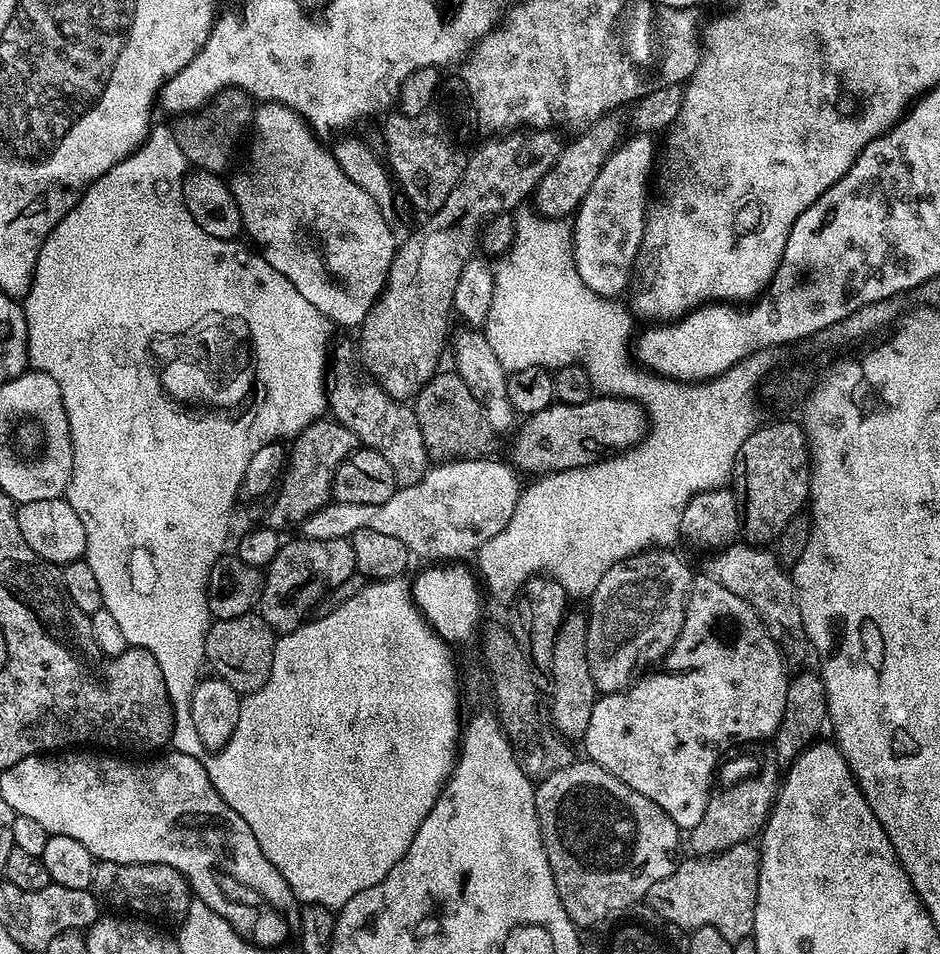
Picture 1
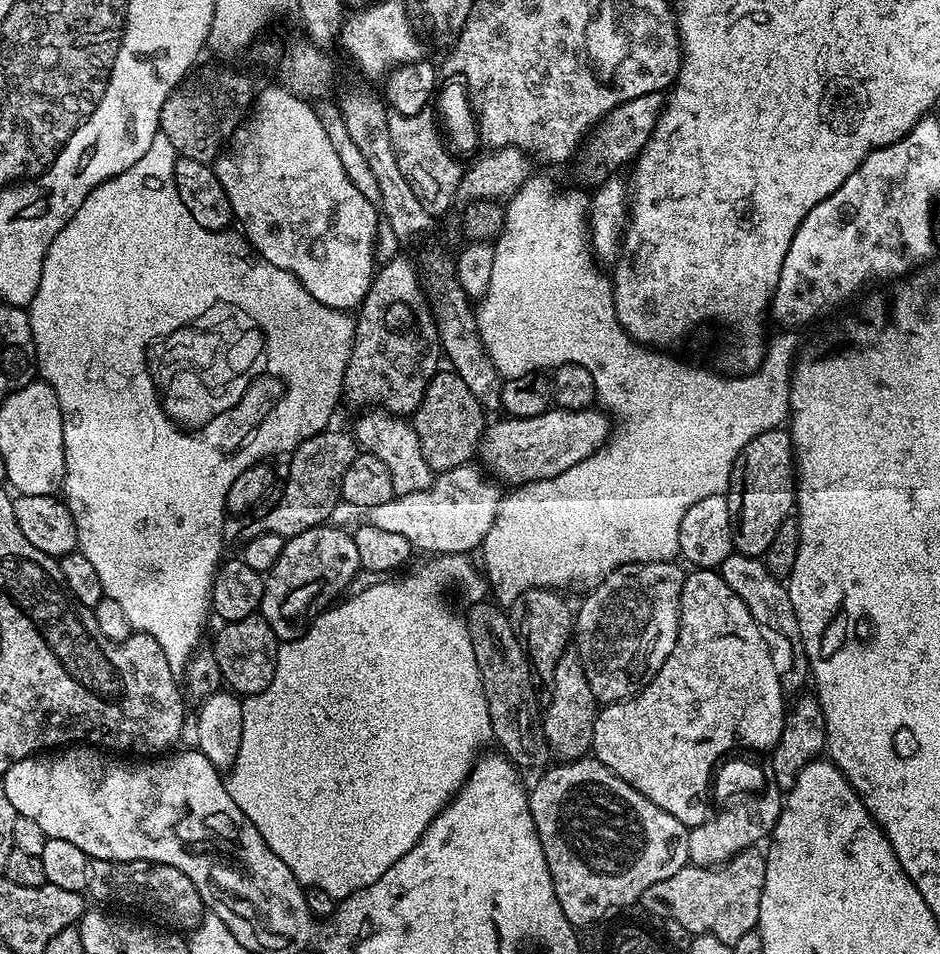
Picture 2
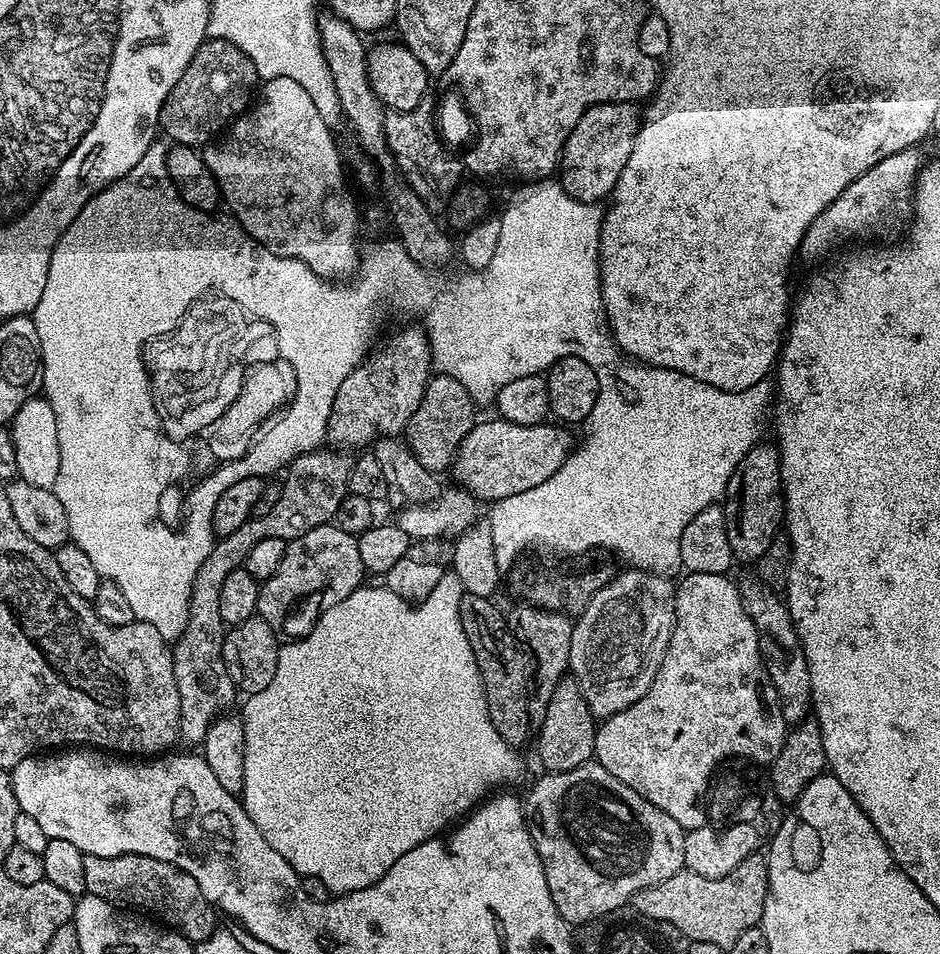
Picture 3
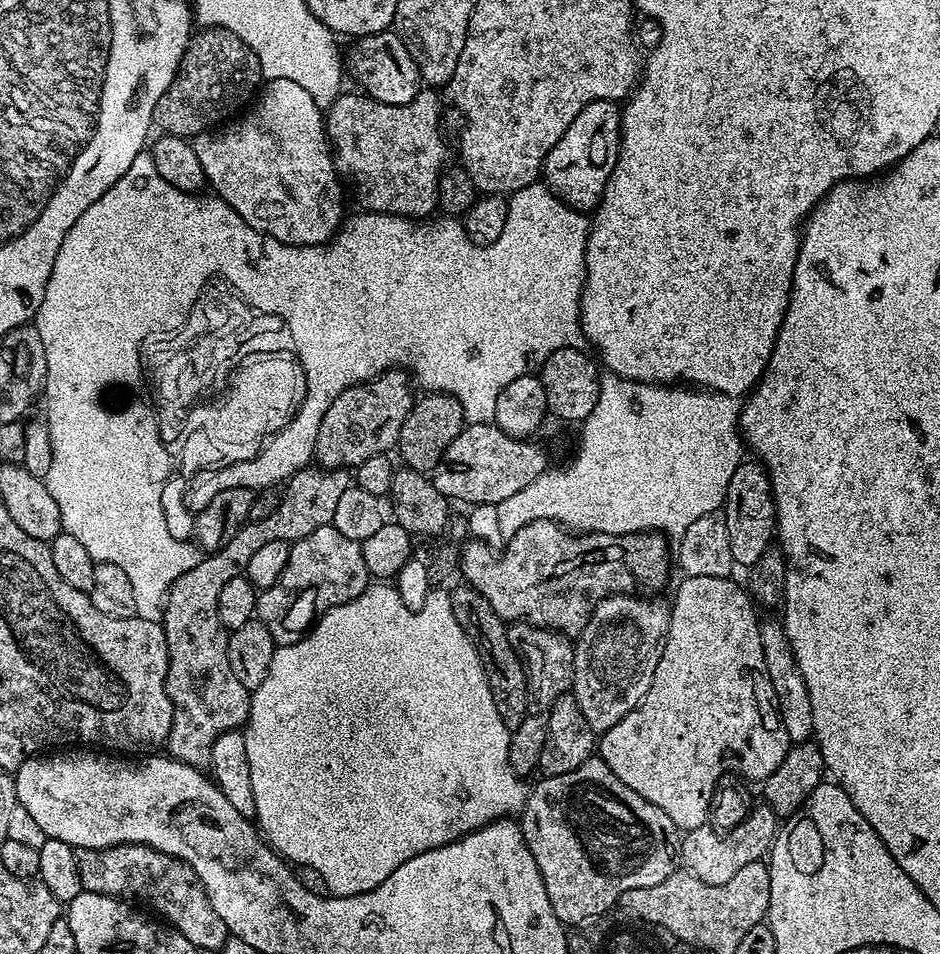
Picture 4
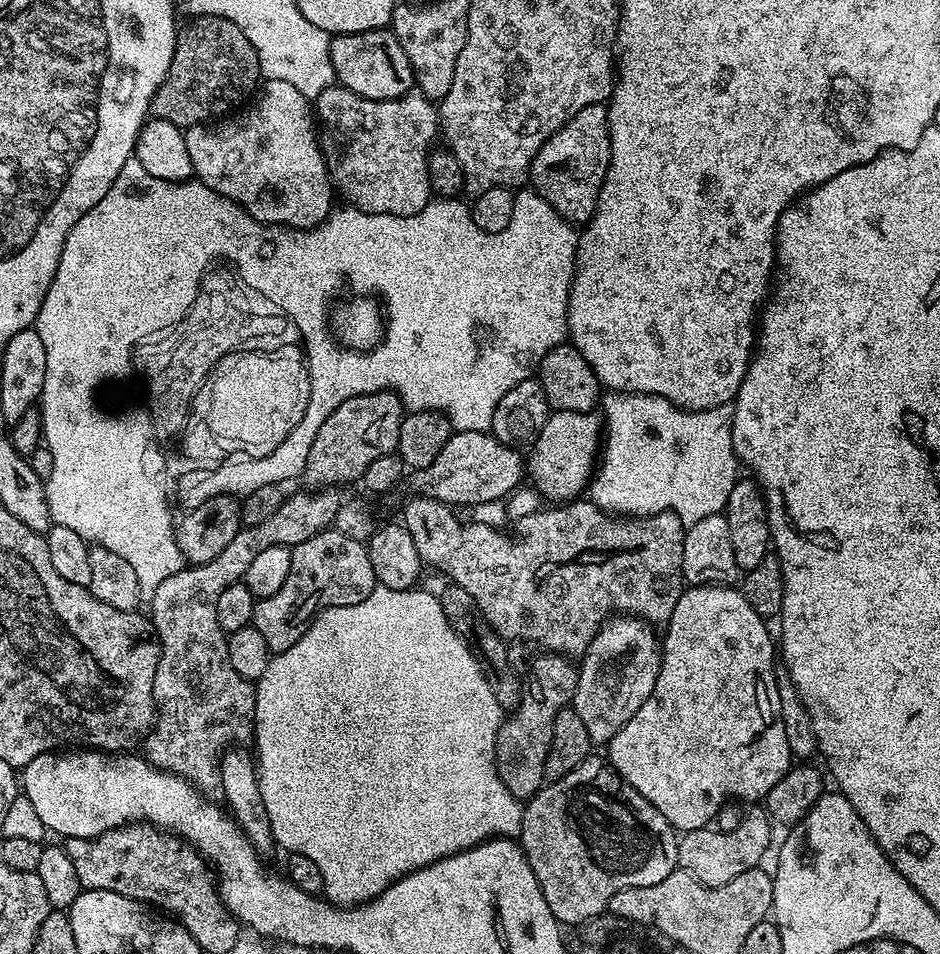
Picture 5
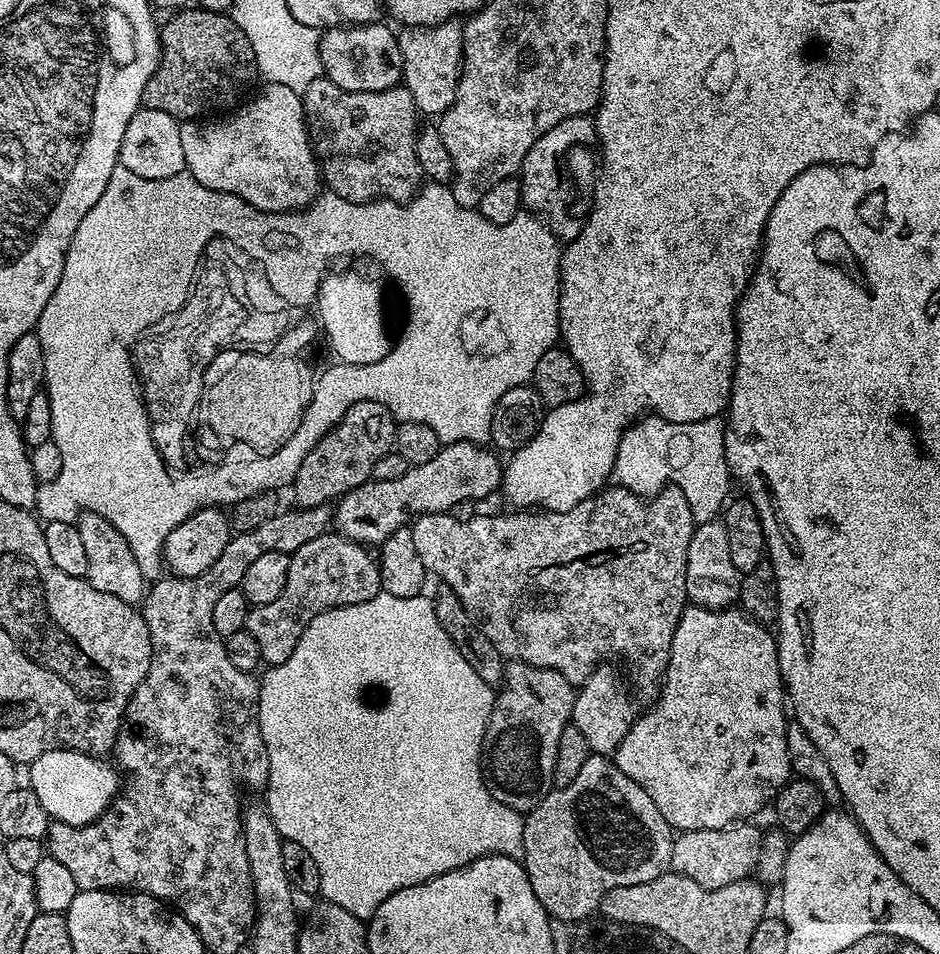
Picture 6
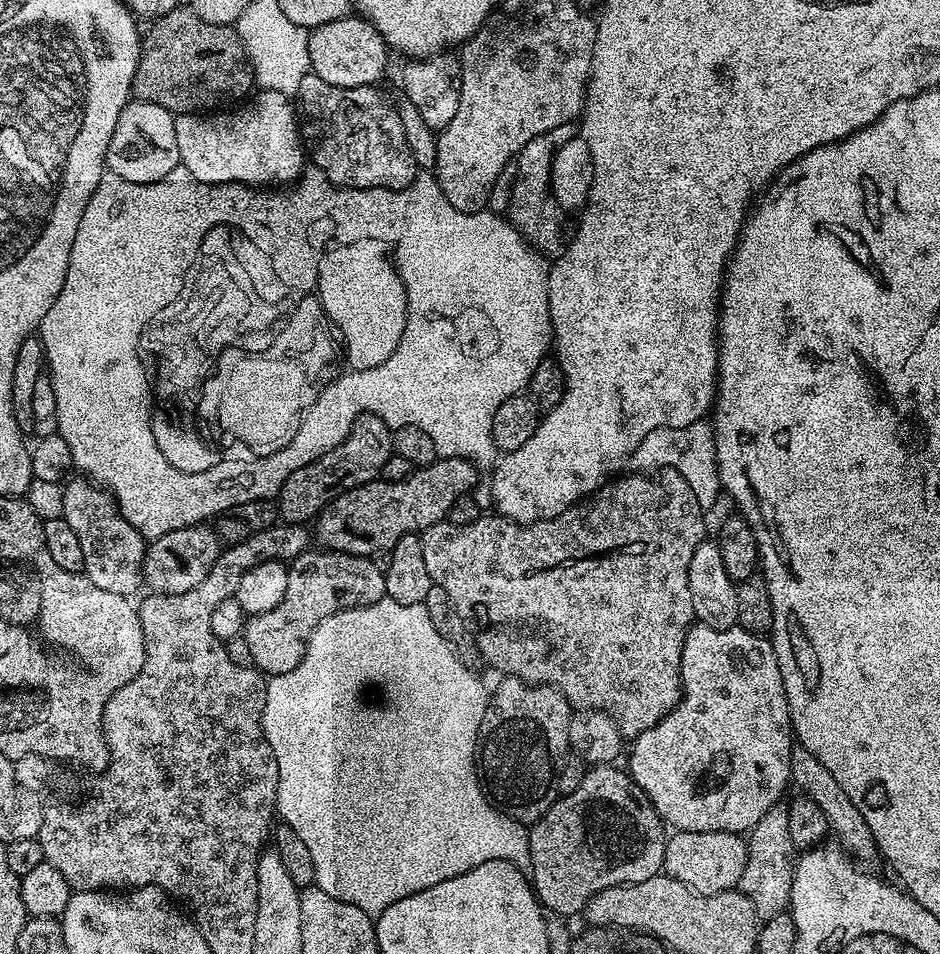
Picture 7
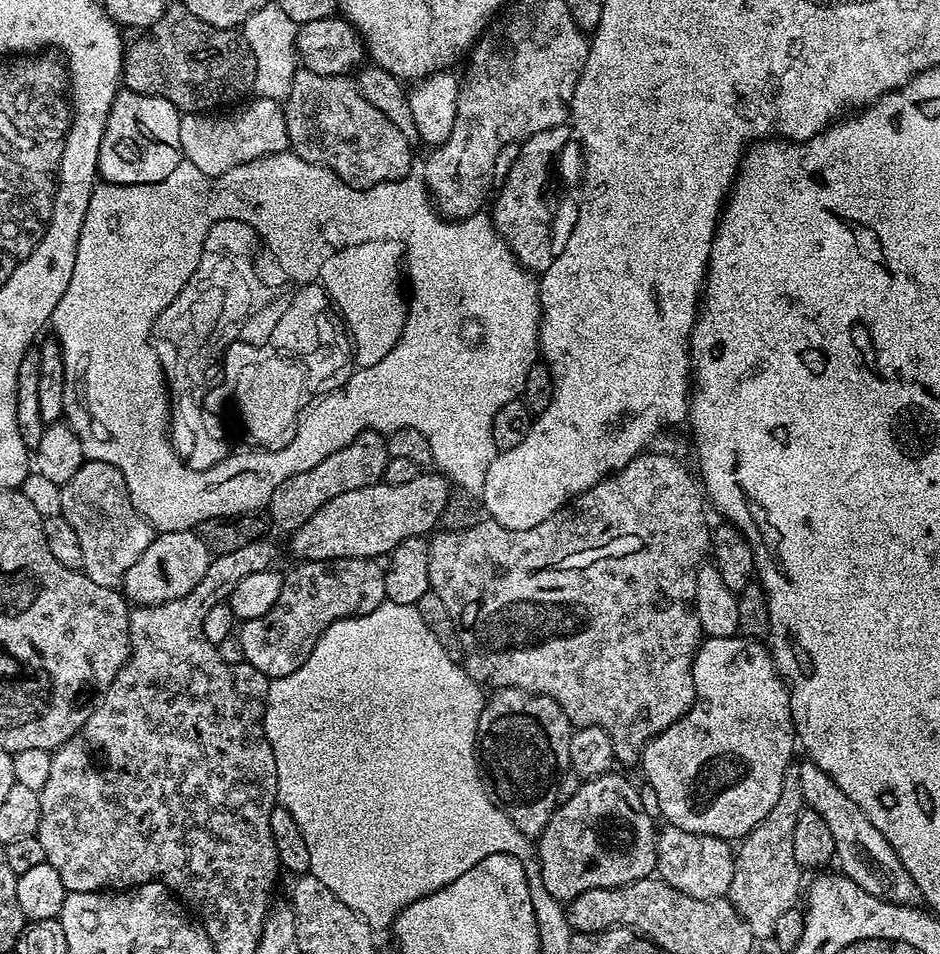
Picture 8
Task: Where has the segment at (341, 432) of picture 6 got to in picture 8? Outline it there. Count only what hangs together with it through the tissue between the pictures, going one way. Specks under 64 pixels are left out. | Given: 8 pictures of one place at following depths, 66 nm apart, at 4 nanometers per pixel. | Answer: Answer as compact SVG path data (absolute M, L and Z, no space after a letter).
M364 432L354 442L350 442L350 446L342 446L342 450L338 450L338 454L330 454L330 458L318 462L318 466L314 466L314 470L306 470L306 474L294 474L294 478L286 478L286 482L282 482L282 486L278 486L278 490L274 490L266 509L267 515L272 515L273 522L278 527L285 528L285 533L291 534L298 526L307 522L310 514L314 514L314 510L318 510L326 502L330 502L330 498L334 498L338 494L346 494L346 490L358 490L362 486L381 483L388 465L388 457L387 439L378 432Z

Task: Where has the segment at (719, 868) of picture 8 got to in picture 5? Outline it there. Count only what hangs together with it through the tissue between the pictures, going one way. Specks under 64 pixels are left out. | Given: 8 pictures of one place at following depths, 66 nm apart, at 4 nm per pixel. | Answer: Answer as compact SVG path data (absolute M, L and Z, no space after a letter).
M763 811L760 812L750 813L737 828L732 828L729 832L719 832L716 826L709 826L683 833L678 840L677 865L695 880L711 888L726 886L726 882L734 882L738 874L761 867L763 860L760 859L768 852L774 825Z

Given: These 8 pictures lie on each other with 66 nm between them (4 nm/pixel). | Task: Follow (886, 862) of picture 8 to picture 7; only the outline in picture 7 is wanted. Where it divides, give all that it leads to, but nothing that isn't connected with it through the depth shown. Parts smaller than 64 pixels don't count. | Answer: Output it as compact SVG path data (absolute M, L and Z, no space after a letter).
M797 743L792 745L790 774L792 775L791 783L797 784L800 787L799 791L803 795L809 796L822 809L822 814L826 814L826 822L831 835L833 837L836 835L835 839L857 861L865 862L864 860L877 859L876 840L872 836L870 826L866 826L866 818L862 818L862 814L858 814L858 806L854 806L854 802L850 802L850 798L842 790L842 786L838 786L834 774L830 774L830 770L826 770L826 766L822 766L822 762L818 762L818 758L814 758L814 754L810 754L810 750L806 750Z

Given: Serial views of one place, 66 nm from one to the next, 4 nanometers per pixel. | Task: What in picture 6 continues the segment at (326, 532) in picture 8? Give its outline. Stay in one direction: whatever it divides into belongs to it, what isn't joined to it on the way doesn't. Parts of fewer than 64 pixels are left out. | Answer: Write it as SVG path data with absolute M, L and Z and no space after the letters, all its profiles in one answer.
M463 440L443 445L430 462L409 467L408 472L402 474L402 478L394 478L394 482L371 479L340 497L334 508L335 531L355 544L379 546L394 530L409 527L418 516L449 513L458 502L480 502L502 484L502 460L495 454L491 447Z

